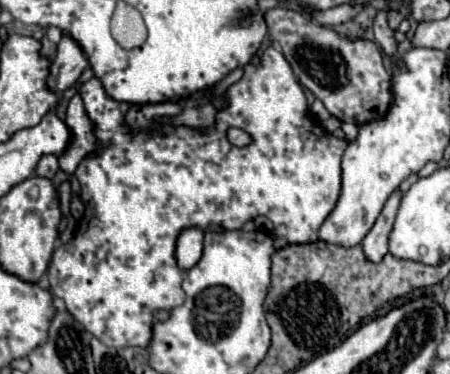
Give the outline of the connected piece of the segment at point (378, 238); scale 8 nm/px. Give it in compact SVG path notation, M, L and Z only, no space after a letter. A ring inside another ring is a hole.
M394 190L390 194L390 198L386 200L380 216L376 218L372 230L366 234L366 238L362 240L362 246L364 246L364 252L366 256L372 260L372 262L380 262L382 256L388 252L388 236L392 232L392 224L394 224L394 218L396 218L396 212L398 212L398 204L400 204L400 198L402 198L402 192L400 190Z

